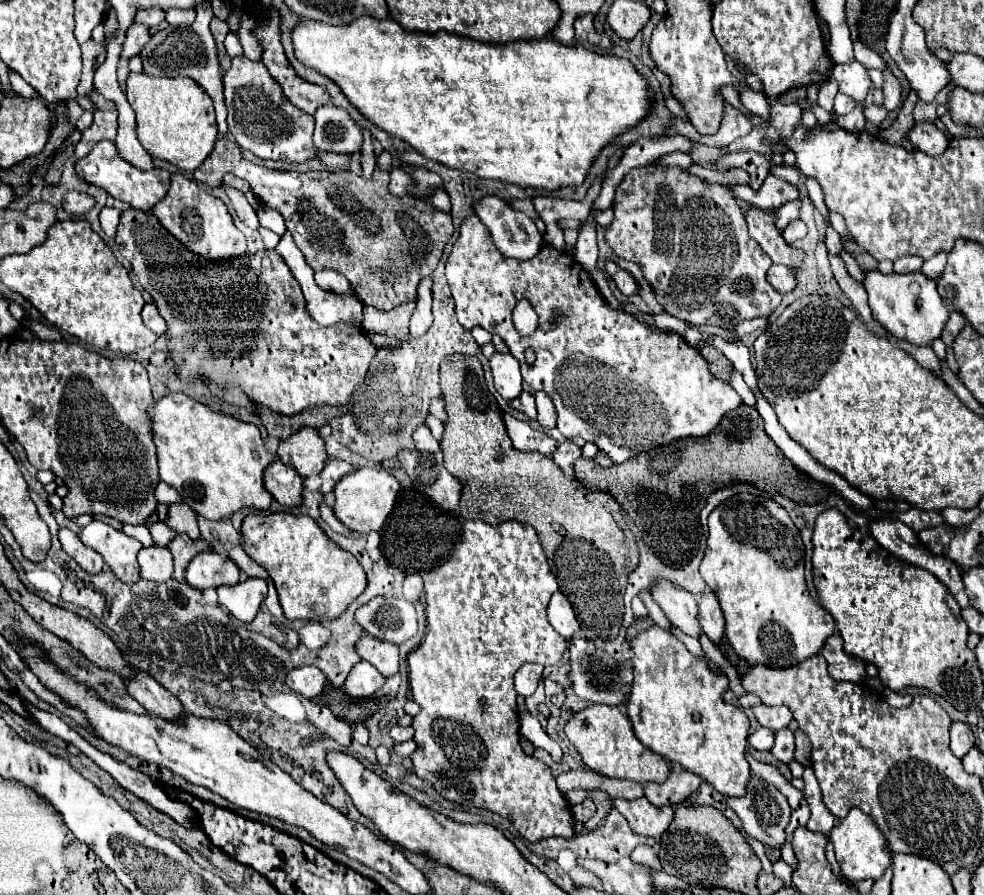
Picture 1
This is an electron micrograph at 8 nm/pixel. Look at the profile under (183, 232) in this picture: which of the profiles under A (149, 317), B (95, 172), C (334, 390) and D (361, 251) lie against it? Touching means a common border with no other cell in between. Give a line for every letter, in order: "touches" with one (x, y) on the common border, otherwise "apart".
A: apart
B: touches (164, 195)
C: touches (188, 249)
D: touches (201, 184)

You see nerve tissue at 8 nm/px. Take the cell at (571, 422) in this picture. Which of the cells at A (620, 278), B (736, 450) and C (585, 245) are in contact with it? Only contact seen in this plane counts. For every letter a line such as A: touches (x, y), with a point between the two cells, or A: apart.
A: apart
B: touches (701, 437)
C: touches (580, 263)

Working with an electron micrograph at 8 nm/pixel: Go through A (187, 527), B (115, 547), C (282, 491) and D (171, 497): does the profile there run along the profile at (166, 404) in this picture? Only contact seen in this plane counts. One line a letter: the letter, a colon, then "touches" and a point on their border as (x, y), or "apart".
A: touches (190, 508)
B: apart
C: touches (262, 480)
D: touches (172, 488)

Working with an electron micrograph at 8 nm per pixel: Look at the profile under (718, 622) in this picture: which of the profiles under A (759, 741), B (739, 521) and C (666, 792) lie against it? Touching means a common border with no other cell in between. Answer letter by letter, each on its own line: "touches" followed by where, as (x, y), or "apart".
A: apart
B: touches (720, 609)
C: apart

